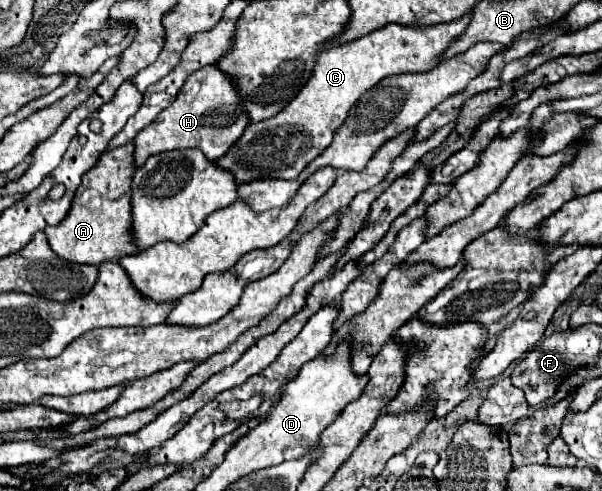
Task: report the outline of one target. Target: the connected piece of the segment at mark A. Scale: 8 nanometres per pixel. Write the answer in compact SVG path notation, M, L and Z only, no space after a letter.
M129 142L105 152L97 166L83 176L65 220L45 230L55 254L69 262L99 266L105 260L119 260L139 252L139 246L135 246L131 238L131 180L135 174L133 150L135 144Z

